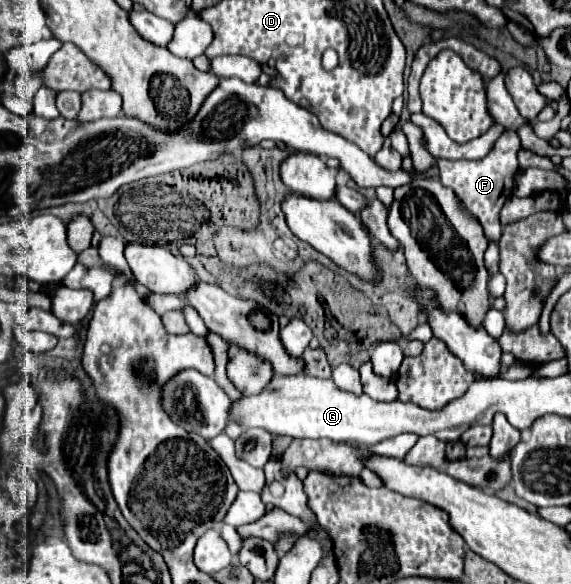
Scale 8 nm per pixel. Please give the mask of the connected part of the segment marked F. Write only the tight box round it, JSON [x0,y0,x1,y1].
[402,122,520,242]

